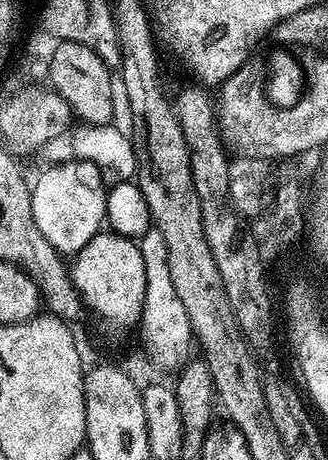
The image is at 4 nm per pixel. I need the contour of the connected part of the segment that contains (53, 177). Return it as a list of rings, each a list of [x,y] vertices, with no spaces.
[[[74,159],[66,163],[48,166],[36,181],[32,182],[30,195],[32,197],[32,217],[35,225],[43,233],[43,237],[50,241],[52,247],[65,257],[76,255],[84,245],[91,241],[91,237],[98,234],[106,222],[107,187],[100,169],[93,162]]]

